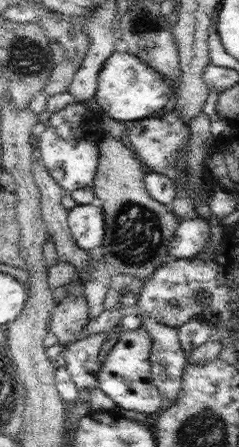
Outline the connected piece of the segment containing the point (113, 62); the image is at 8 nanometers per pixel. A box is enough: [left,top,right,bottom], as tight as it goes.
[94,51,176,120]

